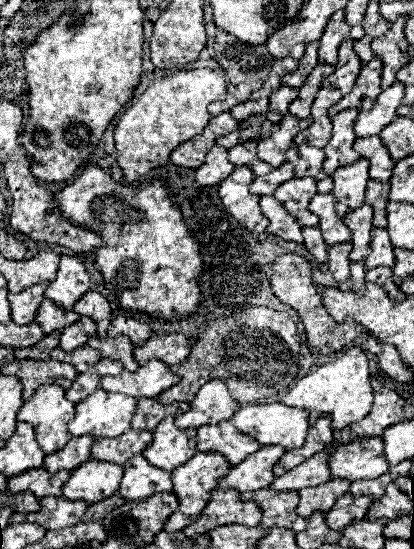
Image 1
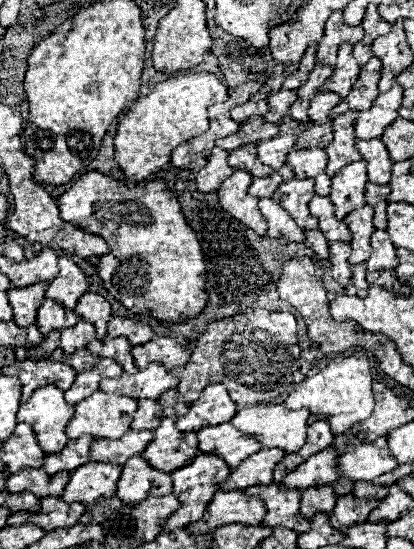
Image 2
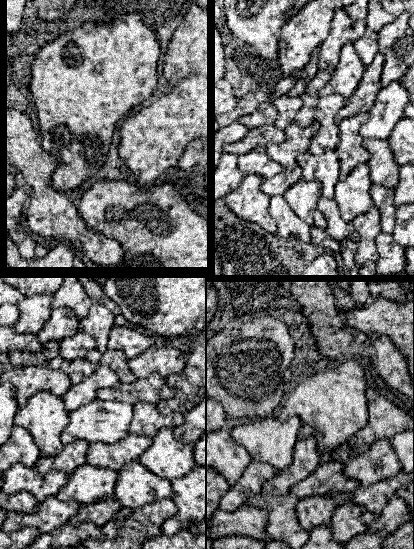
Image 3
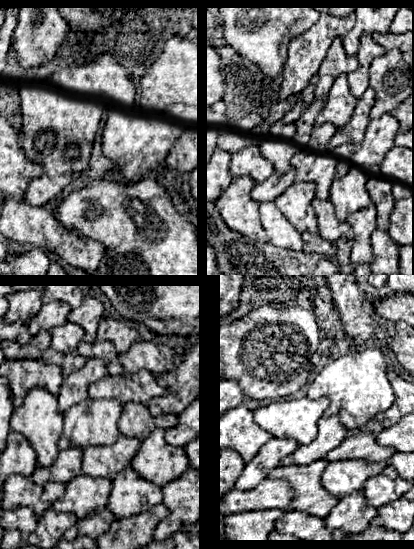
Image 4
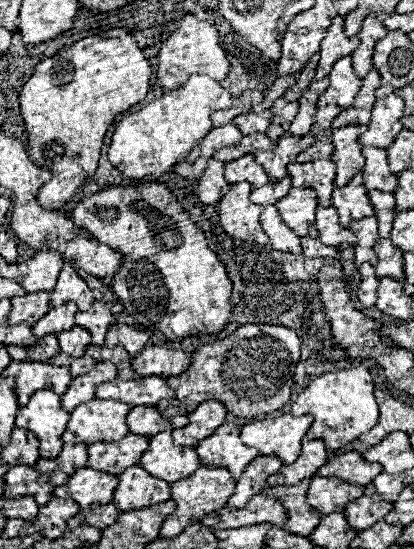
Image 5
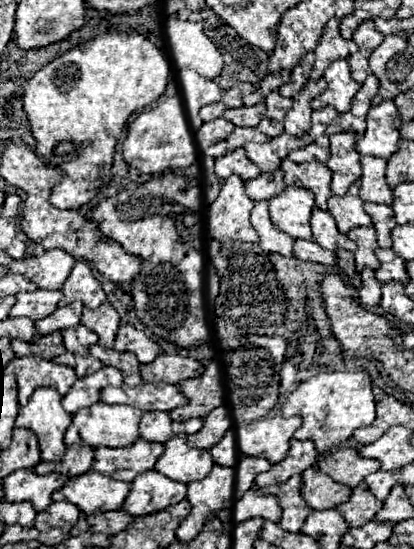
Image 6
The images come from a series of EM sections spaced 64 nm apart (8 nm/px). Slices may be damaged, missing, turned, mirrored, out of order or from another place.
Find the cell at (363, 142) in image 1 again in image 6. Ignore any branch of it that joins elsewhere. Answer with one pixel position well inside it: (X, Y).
(374, 190)

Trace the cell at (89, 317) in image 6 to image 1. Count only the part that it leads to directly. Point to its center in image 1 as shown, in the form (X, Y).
(94, 306)

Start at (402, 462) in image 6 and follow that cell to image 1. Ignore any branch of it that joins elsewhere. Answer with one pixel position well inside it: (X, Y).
(363, 460)

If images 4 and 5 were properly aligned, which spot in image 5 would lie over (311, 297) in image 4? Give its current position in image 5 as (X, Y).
(295, 311)

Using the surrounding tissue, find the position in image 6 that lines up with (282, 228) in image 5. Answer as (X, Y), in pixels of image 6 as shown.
(274, 223)

